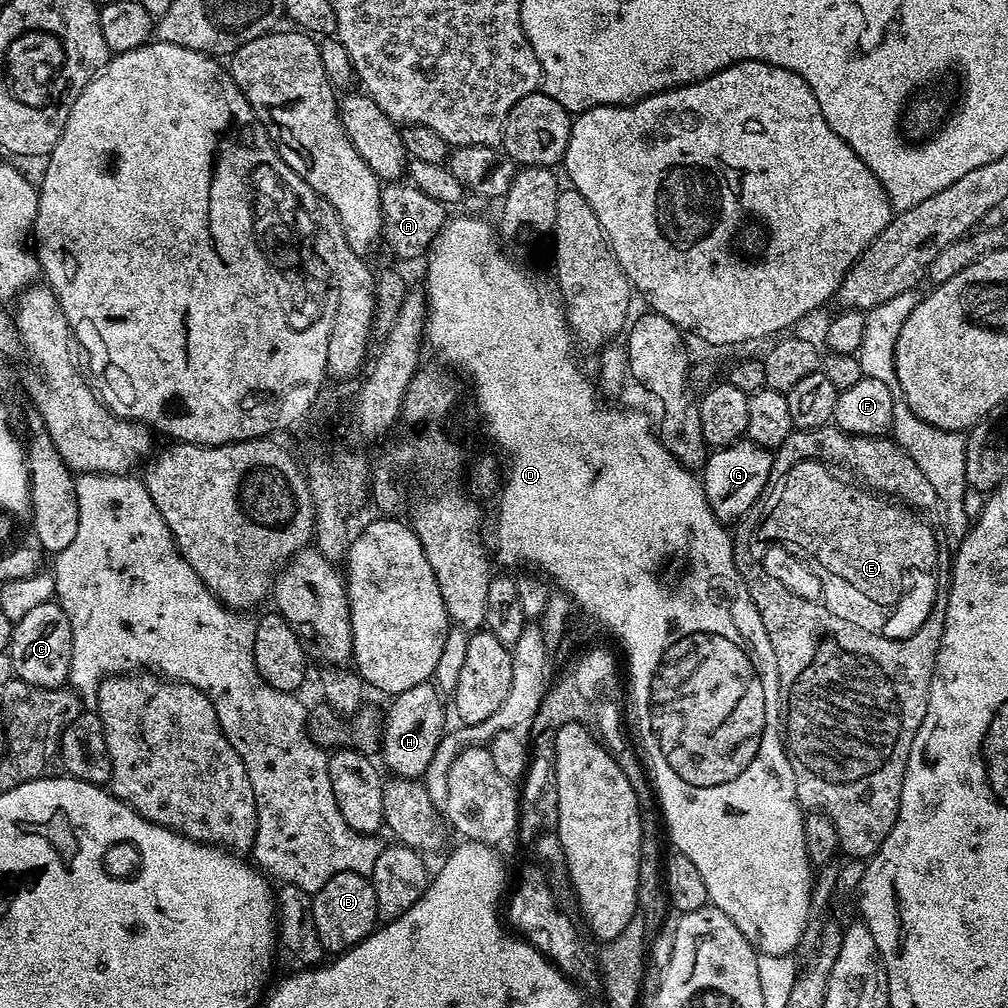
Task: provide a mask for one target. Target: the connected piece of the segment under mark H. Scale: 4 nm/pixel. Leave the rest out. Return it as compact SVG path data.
M435 683L419 684L405 692L395 693L392 705L388 708L388 716L386 712L386 723L384 724L384 739L382 741L382 757L384 756L384 764L389 768L393 777L402 779L416 780L423 777L430 766L431 759L434 756L435 748L446 733L444 727L444 704L440 701L442 692L437 688Z

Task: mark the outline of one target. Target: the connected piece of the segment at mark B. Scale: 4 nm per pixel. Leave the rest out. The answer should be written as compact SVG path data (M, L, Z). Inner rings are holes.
M356 872L334 874L322 890L314 893L311 902L314 926L325 953L347 952L349 948L361 944L377 927L376 899L368 876L360 876Z

